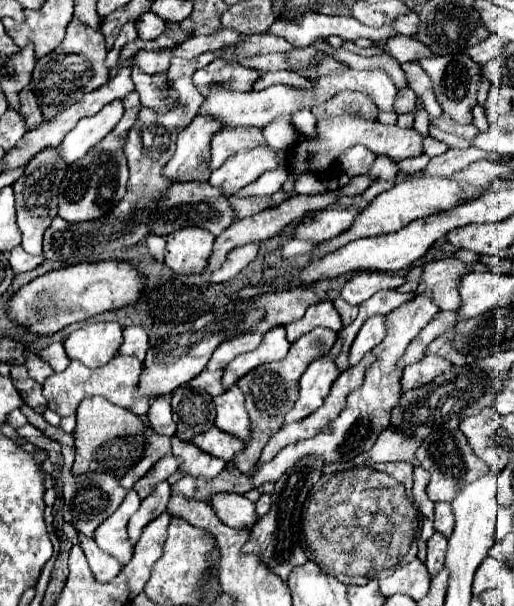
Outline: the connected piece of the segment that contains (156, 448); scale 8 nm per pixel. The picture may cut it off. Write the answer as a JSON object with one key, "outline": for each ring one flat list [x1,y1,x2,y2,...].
{"outline":[[157,433,149,435,147,437,147,457,143,457,143,461,139,461,139,465,135,465,135,469,131,469,131,473,125,473,119,483,125,489,131,489,165,455,171,455,171,437,169,435,157,435]]}

